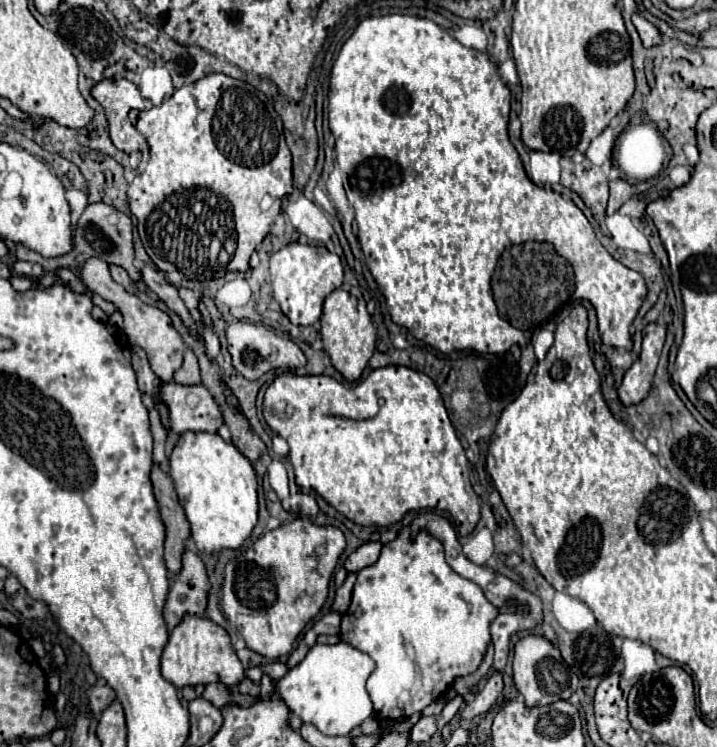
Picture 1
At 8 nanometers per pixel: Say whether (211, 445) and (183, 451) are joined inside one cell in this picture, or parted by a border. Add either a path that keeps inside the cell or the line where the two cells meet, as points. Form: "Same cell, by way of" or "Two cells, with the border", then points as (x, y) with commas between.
Same cell, by way of (197, 452)

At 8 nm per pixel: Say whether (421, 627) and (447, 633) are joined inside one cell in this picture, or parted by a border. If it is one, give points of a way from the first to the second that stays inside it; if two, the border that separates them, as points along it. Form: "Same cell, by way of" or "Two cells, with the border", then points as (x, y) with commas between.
Same cell, by way of (434, 633)

